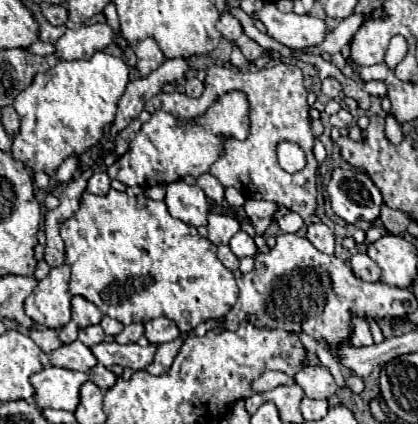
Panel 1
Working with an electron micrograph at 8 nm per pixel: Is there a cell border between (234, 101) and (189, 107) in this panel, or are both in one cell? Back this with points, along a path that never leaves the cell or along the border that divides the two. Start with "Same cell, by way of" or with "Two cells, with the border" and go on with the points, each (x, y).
Two cells, with the border (171, 113), (181, 120), (192, 121), (193, 118), (204, 114), (207, 108), (219, 99), (219, 96), (233, 90), (242, 90), (249, 99), (250, 114)

